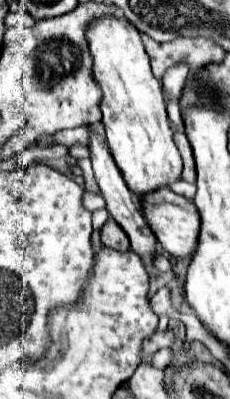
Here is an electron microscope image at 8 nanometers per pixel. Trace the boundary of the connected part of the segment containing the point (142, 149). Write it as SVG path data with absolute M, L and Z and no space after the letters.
M103 17L89 25L87 41L93 55L93 77L103 91L101 123L115 165L131 193L143 199L161 187L171 187L171 183L181 181L183 163L173 141L161 83L151 71L139 31L125 17Z

